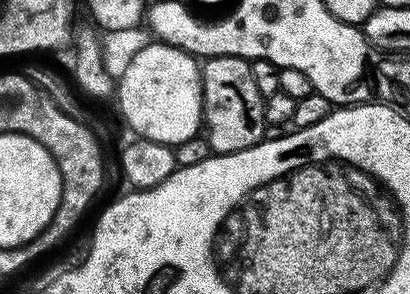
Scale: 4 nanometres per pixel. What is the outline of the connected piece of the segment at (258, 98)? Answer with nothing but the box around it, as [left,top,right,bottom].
[201,56,265,155]

